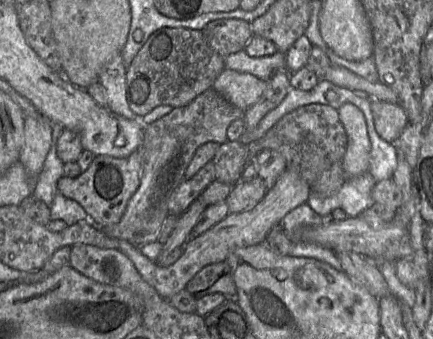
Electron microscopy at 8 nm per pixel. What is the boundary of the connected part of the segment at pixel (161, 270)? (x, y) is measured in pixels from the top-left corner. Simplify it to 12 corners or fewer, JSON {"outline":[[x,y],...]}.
{"outline":[[286,169],[253,209],[229,213],[162,267],[139,248],[118,248],[164,299],[204,267],[264,243],[308,201],[309,185]]}

